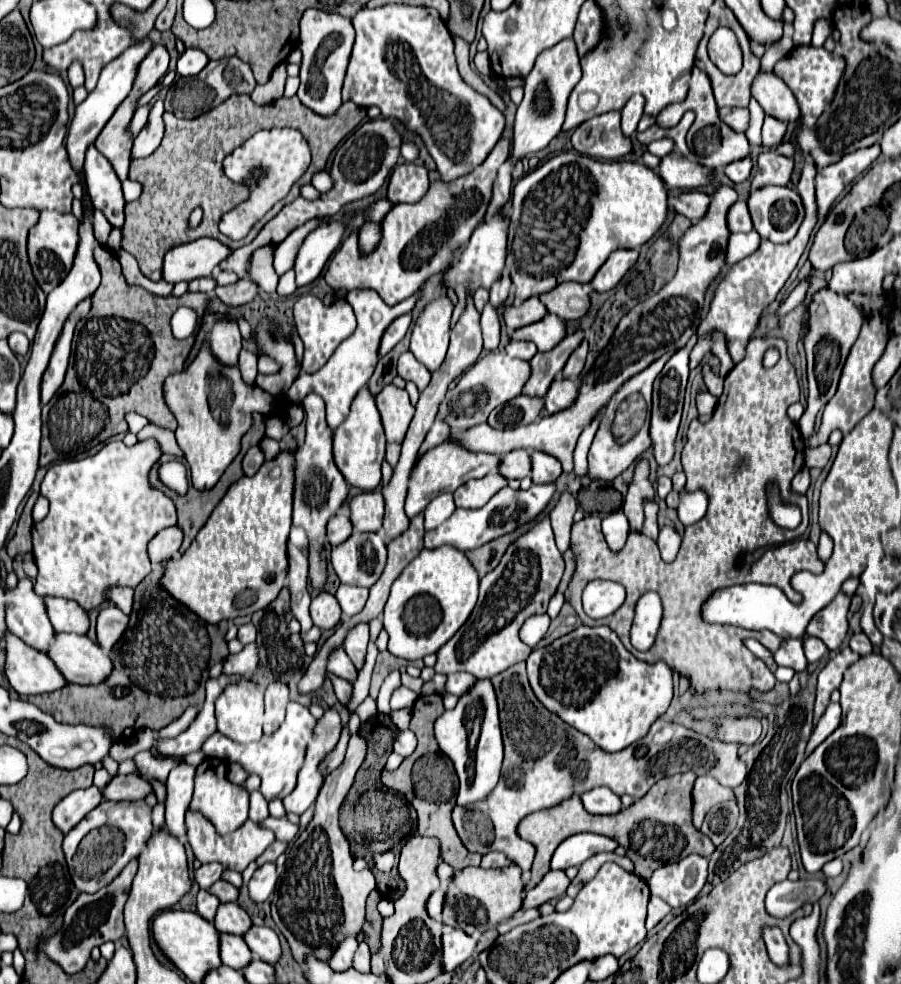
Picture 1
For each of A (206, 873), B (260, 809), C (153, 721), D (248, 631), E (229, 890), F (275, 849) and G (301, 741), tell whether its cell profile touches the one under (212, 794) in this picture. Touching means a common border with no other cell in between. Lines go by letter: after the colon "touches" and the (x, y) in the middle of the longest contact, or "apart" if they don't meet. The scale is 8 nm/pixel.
A: apart
B: touches (249, 803)
C: apart
D: apart
E: apart
F: apart
G: touches (218, 757)

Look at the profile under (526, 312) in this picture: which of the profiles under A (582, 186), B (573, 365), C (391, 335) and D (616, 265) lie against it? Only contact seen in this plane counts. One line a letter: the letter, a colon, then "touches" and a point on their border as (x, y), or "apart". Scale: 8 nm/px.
A: touches (526, 299)
B: apart
C: apart
D: apart

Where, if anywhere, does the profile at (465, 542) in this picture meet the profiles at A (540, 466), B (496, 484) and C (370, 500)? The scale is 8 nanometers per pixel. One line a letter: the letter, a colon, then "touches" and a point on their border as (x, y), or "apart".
A: touches (543, 483)
B: touches (484, 504)
C: apart

